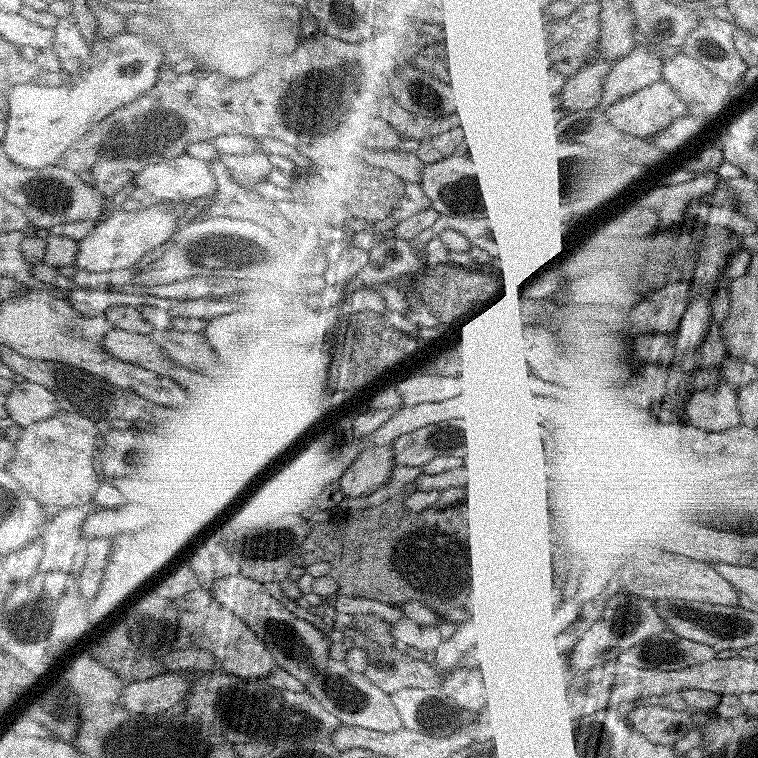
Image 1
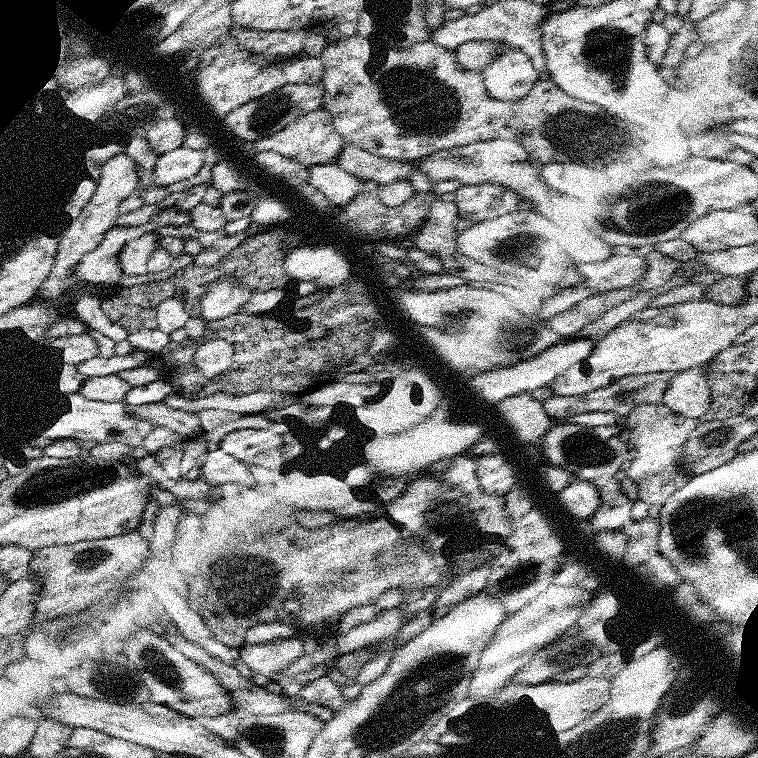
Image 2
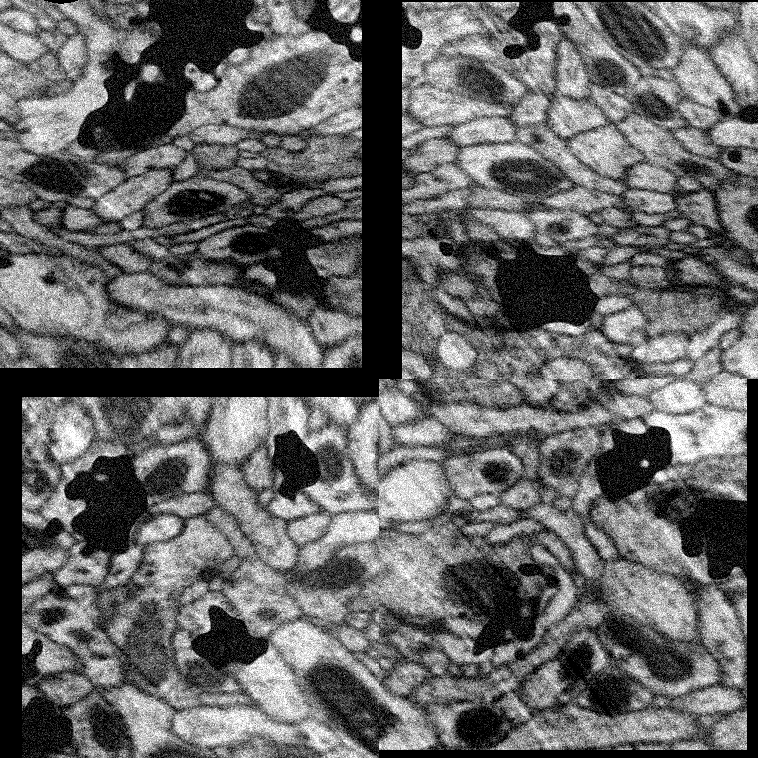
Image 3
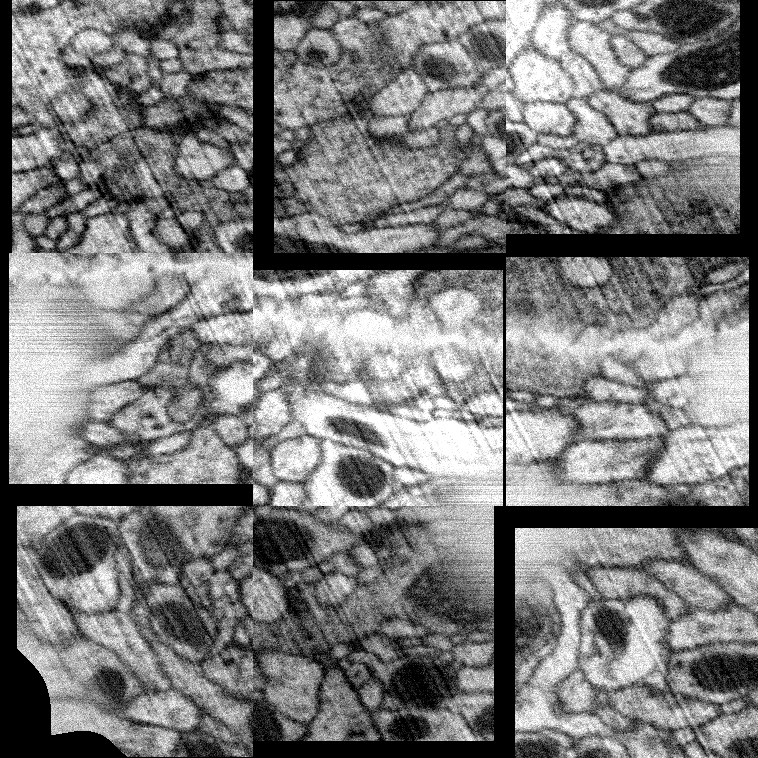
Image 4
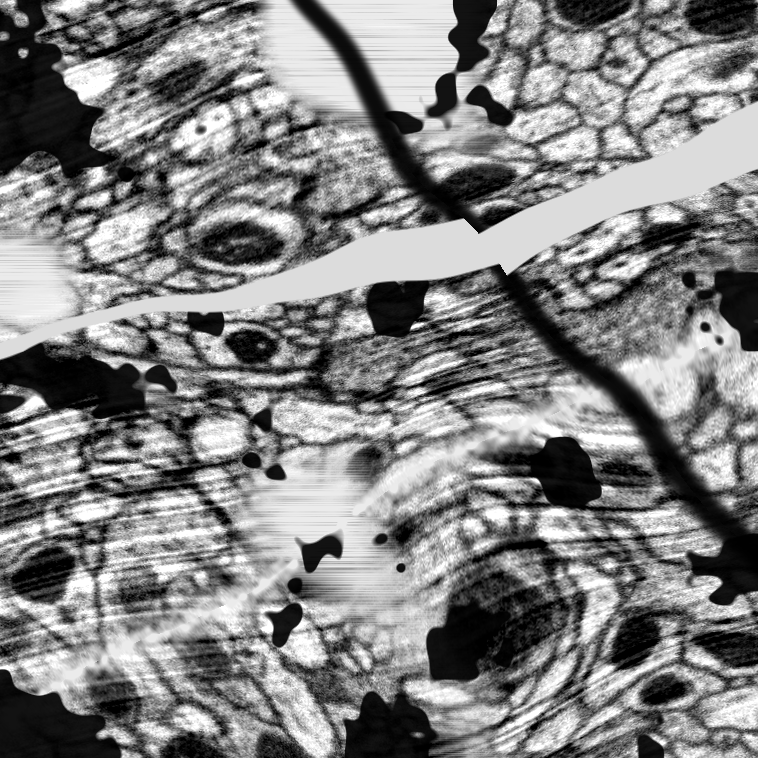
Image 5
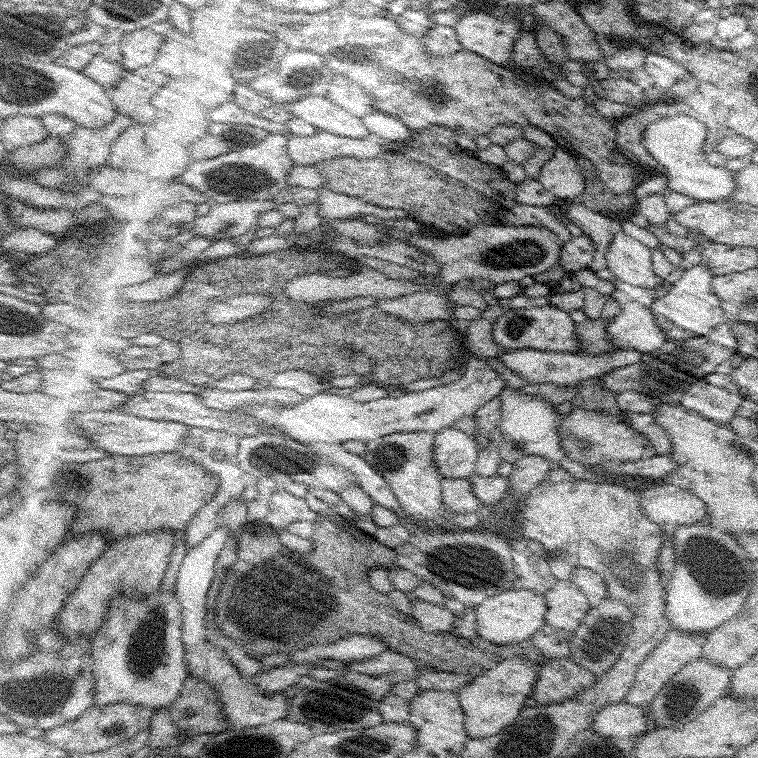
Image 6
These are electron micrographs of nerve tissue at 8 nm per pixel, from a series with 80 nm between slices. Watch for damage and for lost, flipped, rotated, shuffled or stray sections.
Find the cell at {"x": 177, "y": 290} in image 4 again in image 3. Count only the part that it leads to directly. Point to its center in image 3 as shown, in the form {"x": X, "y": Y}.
{"x": 187, "y": 268}

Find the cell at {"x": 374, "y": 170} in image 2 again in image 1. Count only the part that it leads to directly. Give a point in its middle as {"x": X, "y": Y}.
{"x": 383, "y": 134}

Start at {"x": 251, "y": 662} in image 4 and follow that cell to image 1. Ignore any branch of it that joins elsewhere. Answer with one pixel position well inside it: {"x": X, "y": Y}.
{"x": 191, "y": 659}

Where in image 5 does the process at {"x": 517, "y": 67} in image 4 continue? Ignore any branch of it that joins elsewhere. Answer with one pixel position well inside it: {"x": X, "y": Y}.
{"x": 536, "y": 125}

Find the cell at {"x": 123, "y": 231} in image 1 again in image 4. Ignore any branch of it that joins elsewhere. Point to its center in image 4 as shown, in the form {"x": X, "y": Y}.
{"x": 106, "y": 245}

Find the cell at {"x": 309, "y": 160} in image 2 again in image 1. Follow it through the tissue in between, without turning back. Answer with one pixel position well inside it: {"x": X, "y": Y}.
{"x": 406, "y": 125}

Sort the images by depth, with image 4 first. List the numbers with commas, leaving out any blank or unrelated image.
4, 6, 5, 1, 3, 2

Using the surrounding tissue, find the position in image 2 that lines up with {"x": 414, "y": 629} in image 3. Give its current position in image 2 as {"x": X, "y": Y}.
{"x": 323, "y": 642}

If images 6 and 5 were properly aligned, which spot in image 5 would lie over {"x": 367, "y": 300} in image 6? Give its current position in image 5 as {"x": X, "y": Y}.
{"x": 432, "y": 319}

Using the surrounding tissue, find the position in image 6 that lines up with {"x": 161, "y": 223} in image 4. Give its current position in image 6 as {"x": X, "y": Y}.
{"x": 593, "y": 242}

